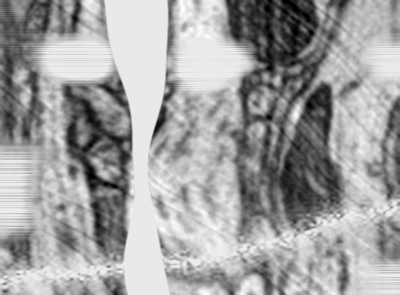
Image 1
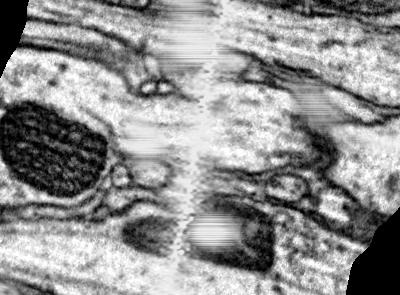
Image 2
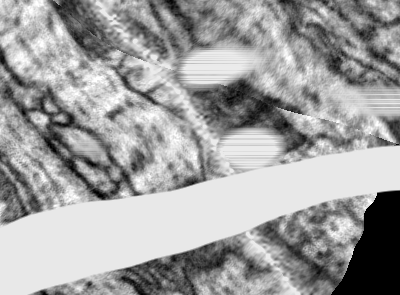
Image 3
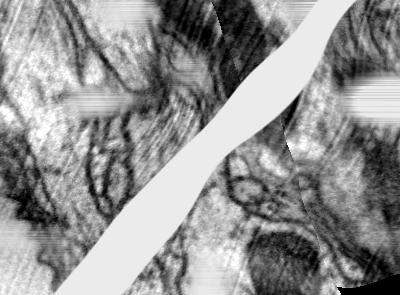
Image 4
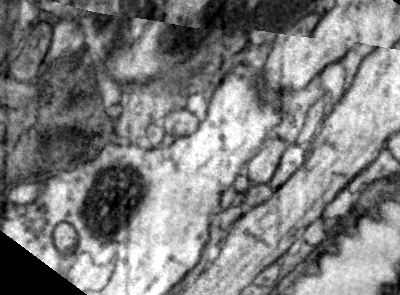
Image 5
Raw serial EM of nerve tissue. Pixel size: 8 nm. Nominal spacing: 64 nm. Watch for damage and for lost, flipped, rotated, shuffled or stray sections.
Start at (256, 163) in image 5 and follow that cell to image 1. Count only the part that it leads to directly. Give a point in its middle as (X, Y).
(114, 119)

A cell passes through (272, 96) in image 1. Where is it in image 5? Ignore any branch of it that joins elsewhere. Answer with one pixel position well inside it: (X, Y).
(180, 122)

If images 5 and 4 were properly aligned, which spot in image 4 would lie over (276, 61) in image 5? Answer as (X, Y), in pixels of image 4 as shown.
(158, 80)

